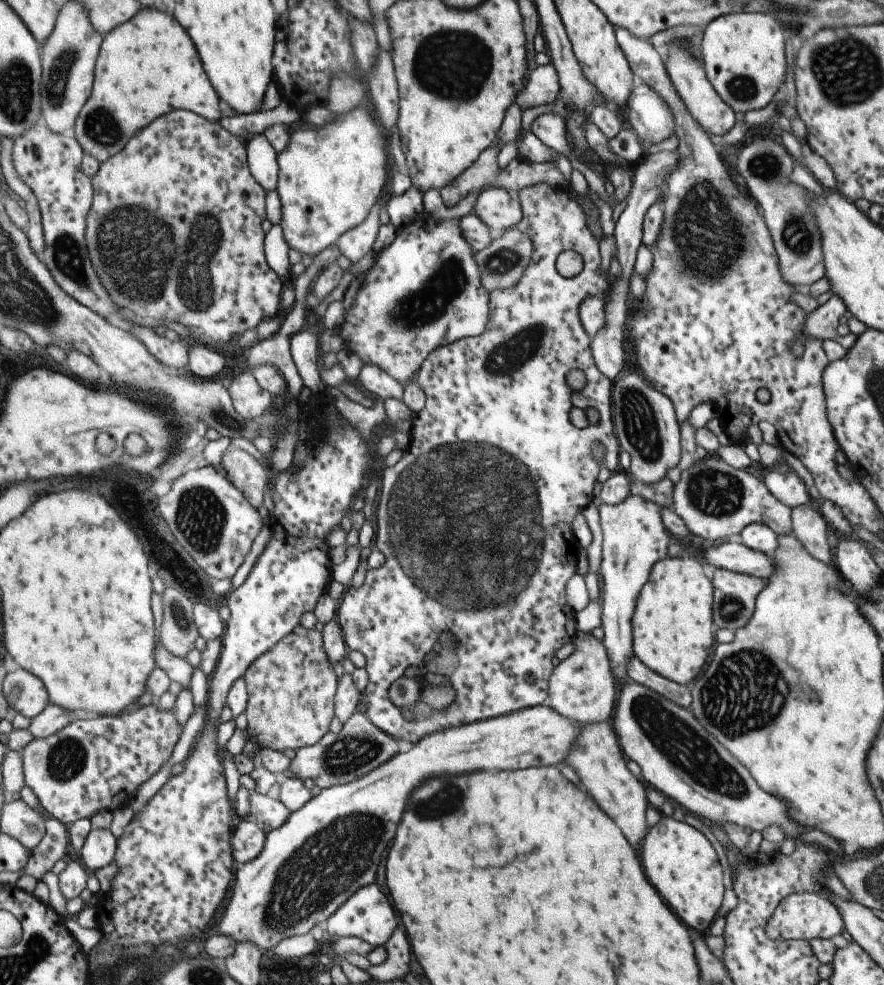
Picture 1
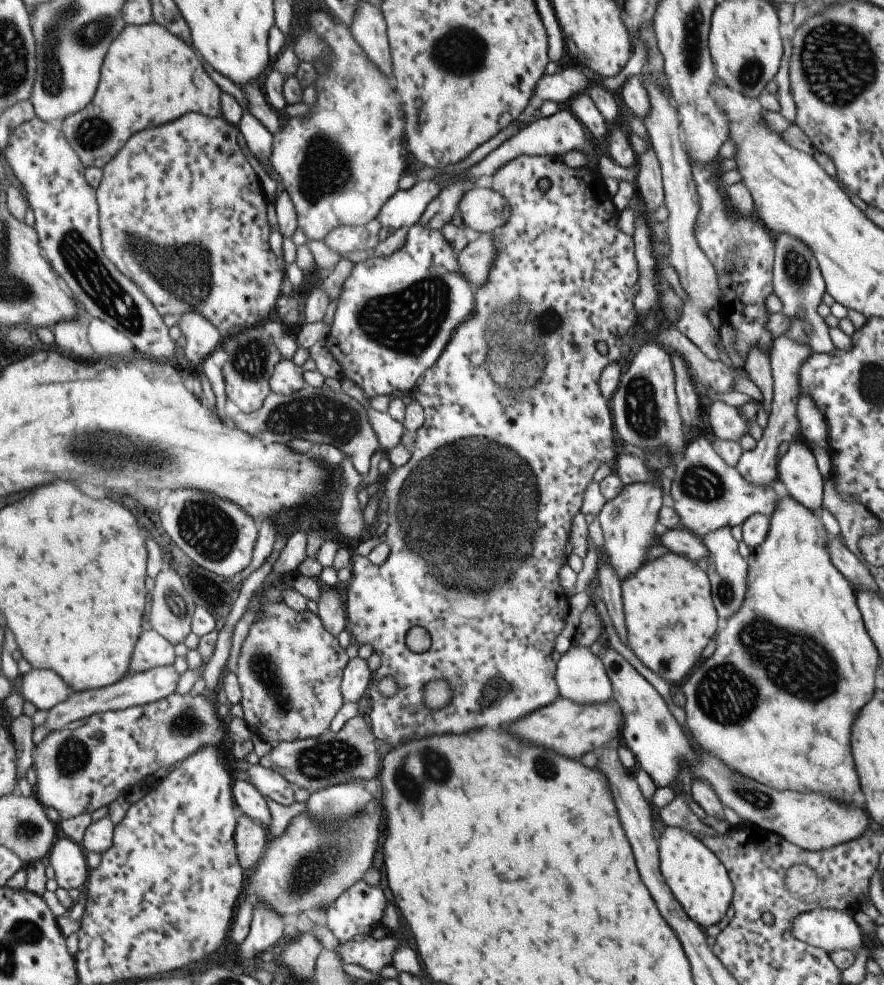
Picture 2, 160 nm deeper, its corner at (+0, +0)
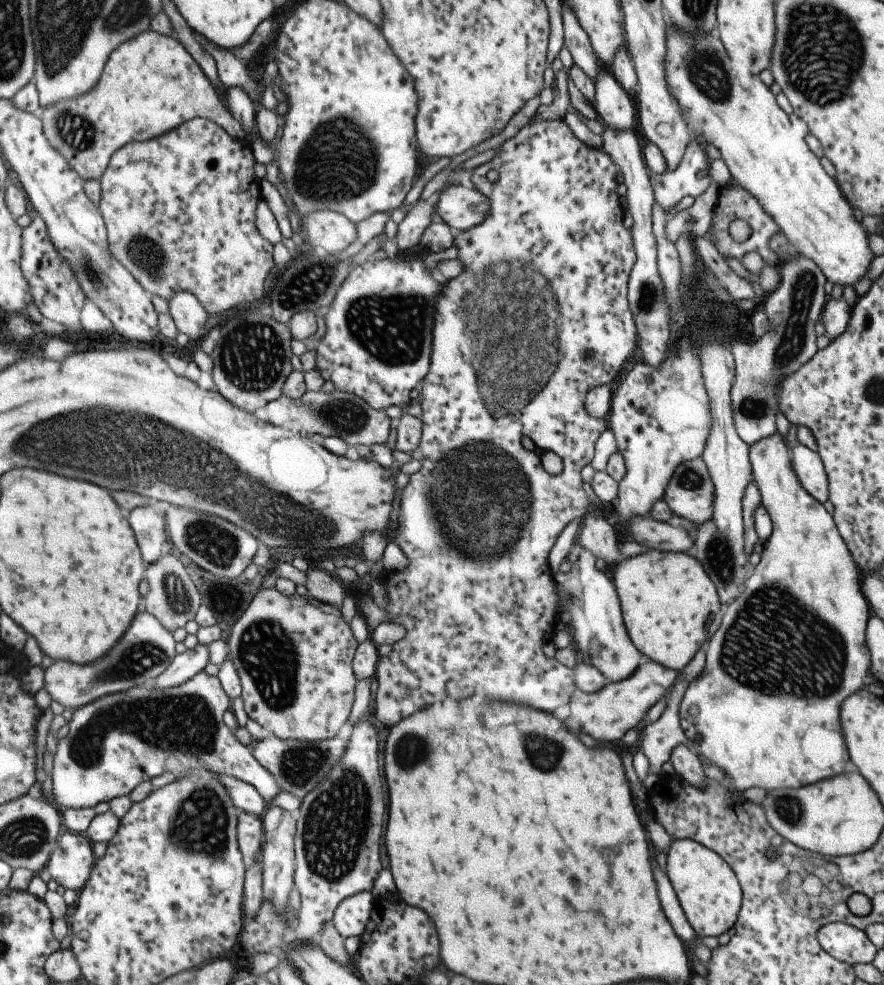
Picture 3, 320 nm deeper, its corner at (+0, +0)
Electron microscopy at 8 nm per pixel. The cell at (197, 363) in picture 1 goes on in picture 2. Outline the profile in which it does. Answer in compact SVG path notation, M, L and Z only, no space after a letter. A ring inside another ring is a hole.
M193 309L180 314L177 326L185 338L182 354L193 364L203 361L222 342L221 333L215 326Z

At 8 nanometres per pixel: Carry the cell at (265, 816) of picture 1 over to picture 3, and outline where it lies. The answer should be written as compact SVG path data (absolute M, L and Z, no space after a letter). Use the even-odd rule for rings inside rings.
M218 775L216 779L225 788L233 806L239 812L245 811L256 816L261 816L265 812L267 802L254 786L227 775Z

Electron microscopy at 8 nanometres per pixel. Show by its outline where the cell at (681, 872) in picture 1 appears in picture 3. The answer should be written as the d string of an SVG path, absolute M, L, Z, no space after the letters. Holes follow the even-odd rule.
M679 839L671 842L665 860L667 878L696 938L717 937L734 926L742 892L735 873L718 854L698 842Z

